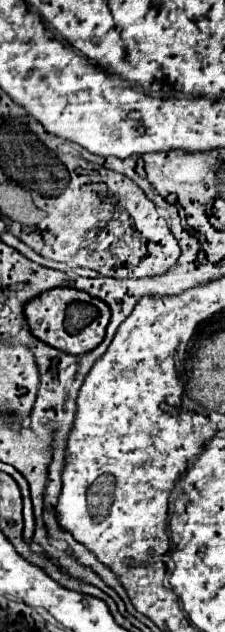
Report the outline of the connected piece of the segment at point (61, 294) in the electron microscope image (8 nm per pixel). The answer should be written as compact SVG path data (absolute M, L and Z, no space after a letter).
M54 288L40 294L26 306L26 320L36 338L66 354L80 356L94 350L102 342L110 322L110 308L106 302L90 296L88 292L76 288Z

